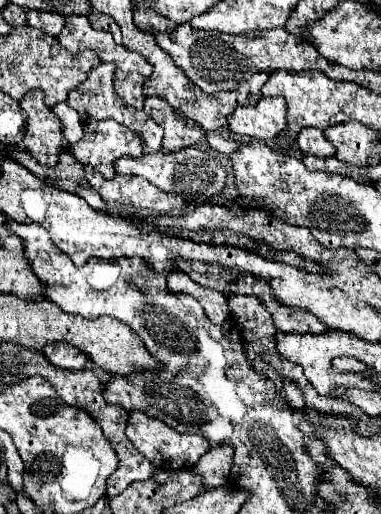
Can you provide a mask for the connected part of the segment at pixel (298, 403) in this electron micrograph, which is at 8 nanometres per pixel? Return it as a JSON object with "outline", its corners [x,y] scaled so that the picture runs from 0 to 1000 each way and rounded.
{"outline":[[[745,737],[745,765],[751,765],[751,776],[756,776],[756,784],[766,792],[777,792],[777,796],[793,796],[798,792],[798,776],[793,776],[782,753],[772,745],[761,745],[756,737]]]}

